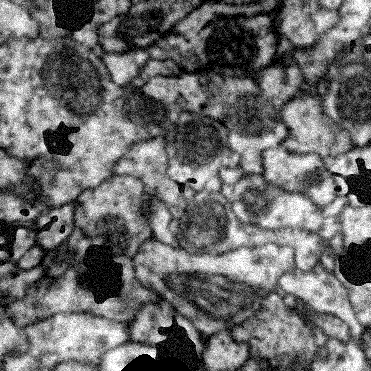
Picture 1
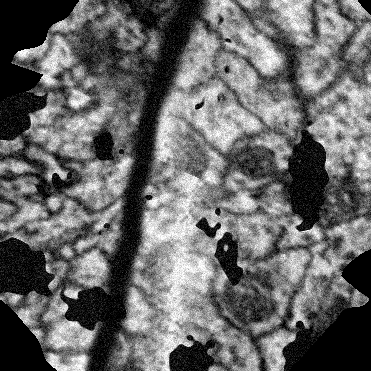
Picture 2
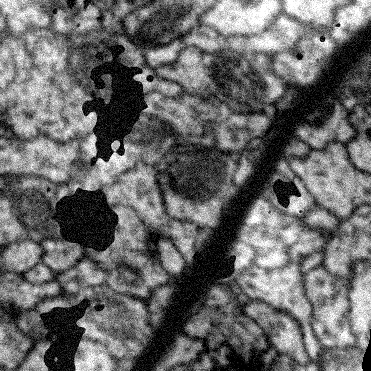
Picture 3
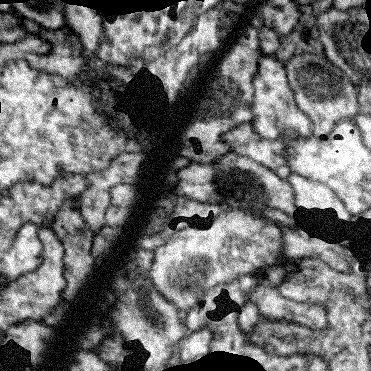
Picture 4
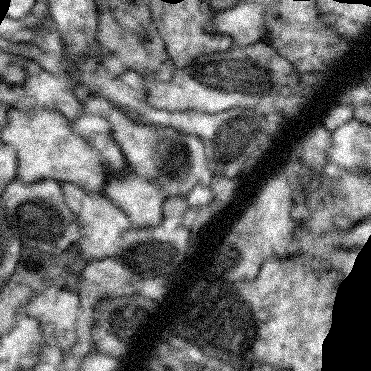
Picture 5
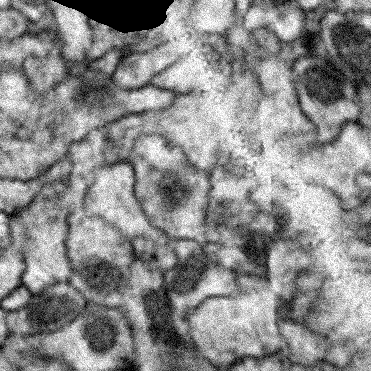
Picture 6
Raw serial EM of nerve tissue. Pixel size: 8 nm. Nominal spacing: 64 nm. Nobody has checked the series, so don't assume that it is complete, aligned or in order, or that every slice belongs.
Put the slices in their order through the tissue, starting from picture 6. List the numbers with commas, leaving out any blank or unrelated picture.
6, 4, 2, 5, 1, 3

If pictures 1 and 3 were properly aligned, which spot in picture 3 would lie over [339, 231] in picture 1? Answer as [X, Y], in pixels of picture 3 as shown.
[322, 244]

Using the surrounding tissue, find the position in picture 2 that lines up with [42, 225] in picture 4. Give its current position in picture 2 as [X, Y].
[294, 42]

